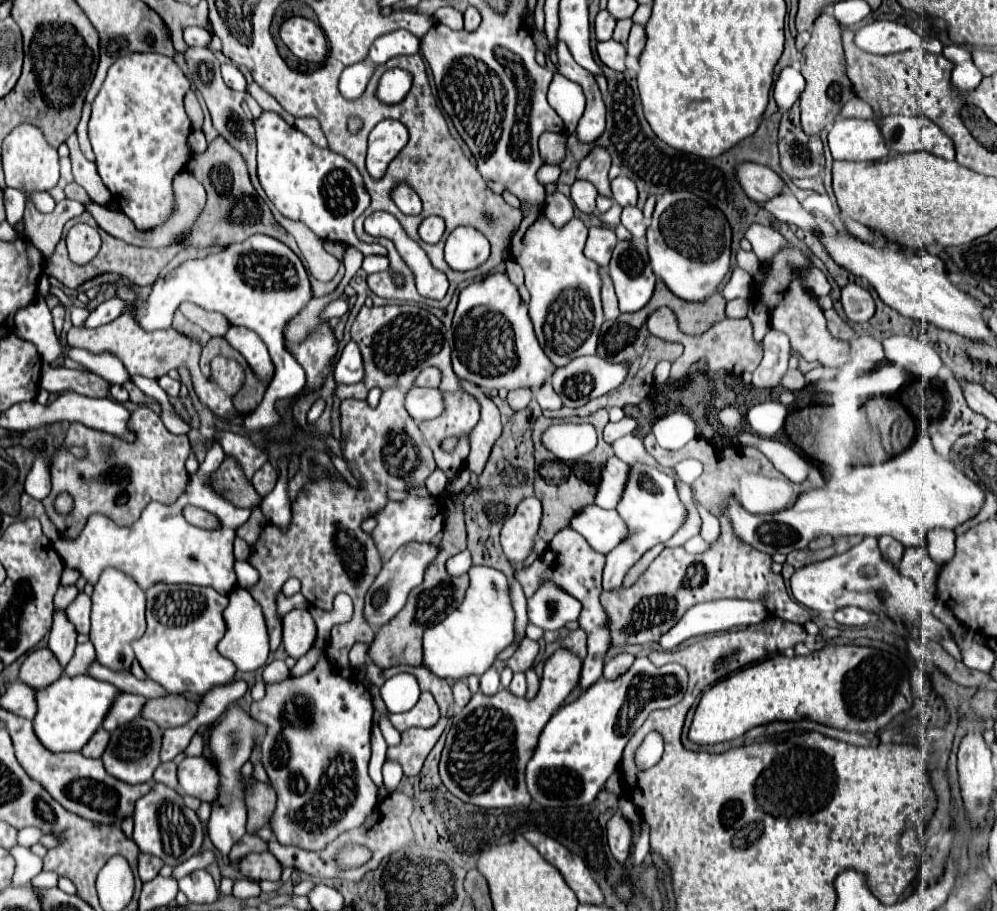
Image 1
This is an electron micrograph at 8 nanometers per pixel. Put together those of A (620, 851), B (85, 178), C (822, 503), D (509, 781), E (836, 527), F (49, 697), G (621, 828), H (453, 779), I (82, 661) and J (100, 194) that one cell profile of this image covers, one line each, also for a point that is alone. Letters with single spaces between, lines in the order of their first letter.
A G
B J
C E
D H
F
I

